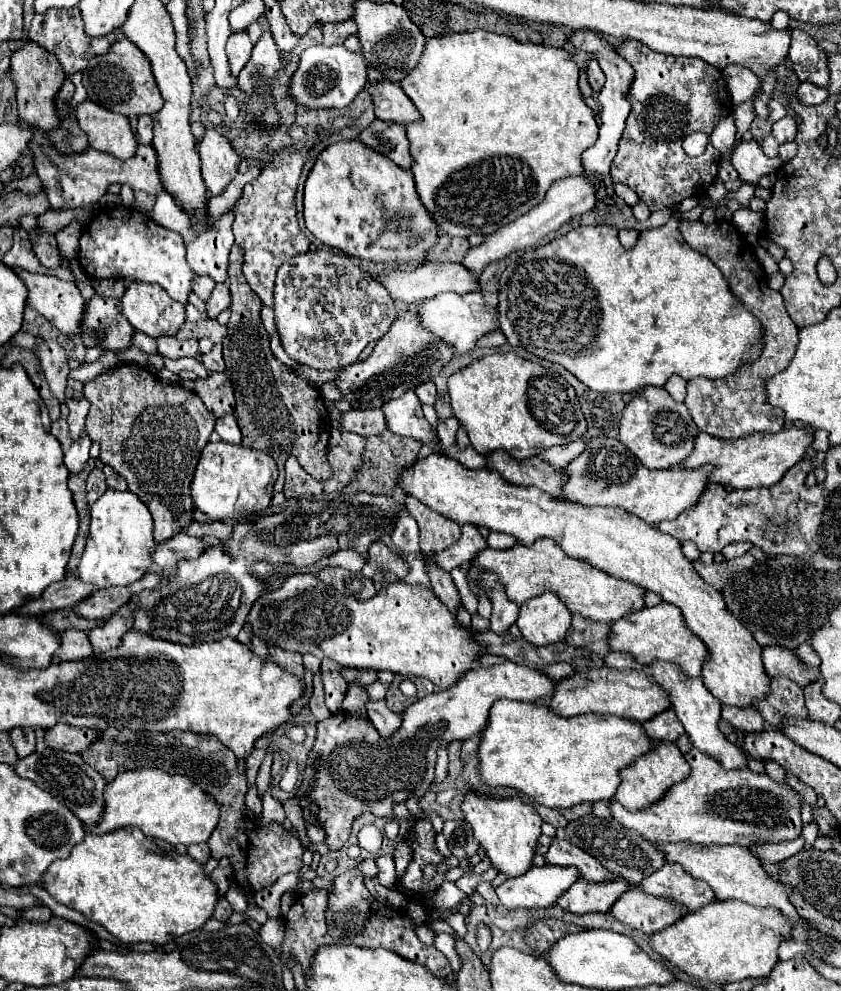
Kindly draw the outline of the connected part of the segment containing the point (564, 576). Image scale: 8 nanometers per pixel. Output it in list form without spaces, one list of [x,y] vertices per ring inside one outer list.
[[[538,539],[532,547],[522,547],[514,545],[510,549],[484,549],[476,555],[476,559],[470,563],[478,569],[488,569],[496,573],[506,587],[508,597],[516,603],[522,605],[524,601],[540,595],[544,589],[552,589],[558,593],[562,603],[572,611],[580,613],[584,617],[590,617],[594,621],[606,621],[612,623],[620,619],[622,615],[628,615],[630,611],[638,611],[644,607],[644,595],[646,589],[640,585],[628,583],[614,579],[612,575],[598,571],[586,561],[578,561],[570,555],[566,555],[552,539]]]

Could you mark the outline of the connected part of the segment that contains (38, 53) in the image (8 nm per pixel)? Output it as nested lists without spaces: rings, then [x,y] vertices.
[[[26,43],[20,51],[12,55],[10,73],[14,75],[14,83],[18,87],[18,113],[20,119],[32,127],[42,131],[52,131],[60,125],[60,117],[56,113],[56,95],[66,79],[60,61],[54,53],[42,49],[38,43]]]

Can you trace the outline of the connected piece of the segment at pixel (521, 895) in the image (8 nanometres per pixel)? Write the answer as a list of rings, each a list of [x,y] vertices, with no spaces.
[[[546,863],[544,867],[530,867],[520,877],[508,879],[496,887],[496,893],[508,909],[550,907],[560,895],[564,895],[566,887],[572,887],[578,879],[580,871],[576,867]]]

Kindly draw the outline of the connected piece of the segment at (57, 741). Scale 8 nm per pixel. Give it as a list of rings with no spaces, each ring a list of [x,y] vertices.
[[[58,723],[54,729],[46,731],[48,747],[68,753],[84,753],[98,737],[98,729],[78,729],[66,723]]]

